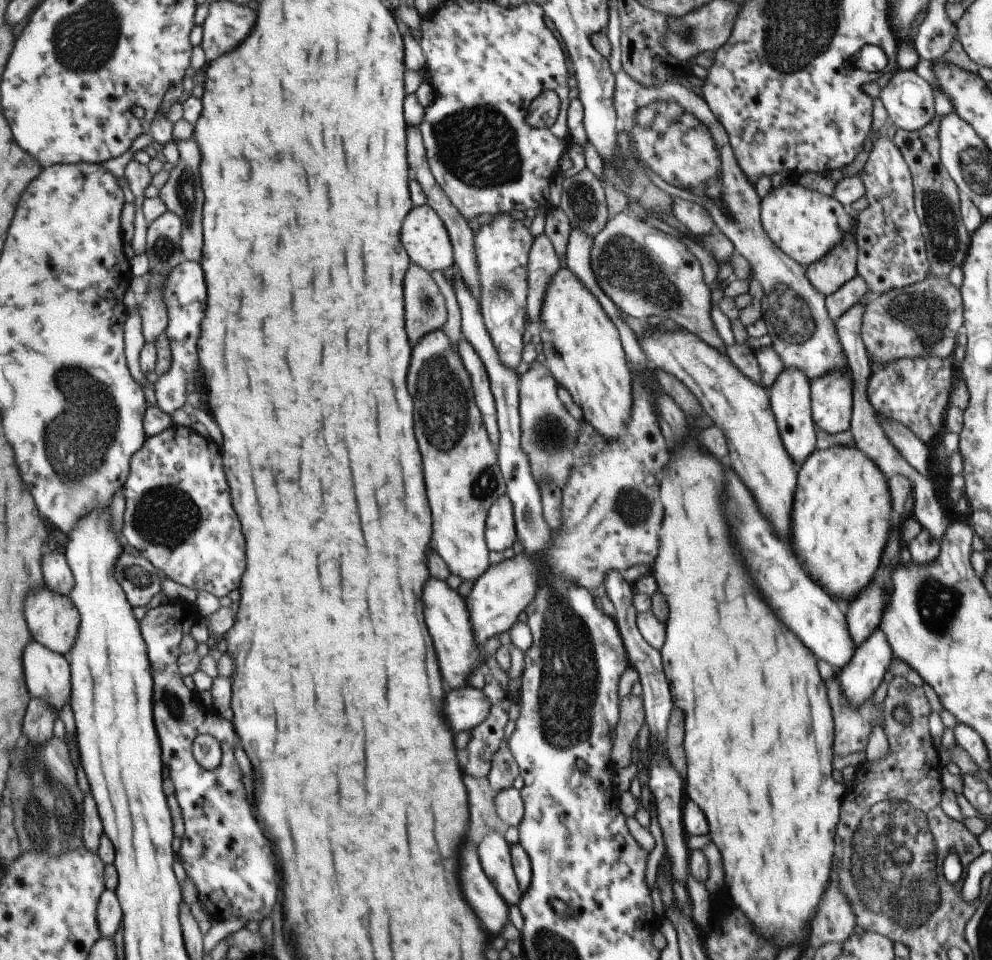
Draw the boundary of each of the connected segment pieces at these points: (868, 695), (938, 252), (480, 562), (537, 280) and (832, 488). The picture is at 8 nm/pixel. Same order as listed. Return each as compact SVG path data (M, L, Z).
M878 628L854 648L852 658L837 676L841 694L851 707L861 706L872 698L892 658L889 645Z
M931 120L923 128L907 132L898 129L892 143L899 149L912 180L912 199L925 250L928 256L930 274L935 277L947 277L953 267L960 267L965 258L970 234L964 227L960 215L958 187L942 166L937 136L937 121Z
M441 329L424 334L411 348L407 392L413 396L413 430L423 460L425 490L433 520L433 548L445 560L450 574L459 576L461 581L474 581L489 566L483 536L488 508L495 499L506 494L506 486L498 467L496 448L488 439L481 413L475 404L469 375Z
M544 232L532 240L527 268L528 289L525 307L526 320L531 323L538 322L550 277L560 268L552 242L544 235Z
M833 445L812 451L804 464L797 468L796 478L797 490L791 512L791 538L795 554L801 558L811 580L819 582L833 598L845 600L843 604L847 605L861 588L865 588L865 582L869 584L881 562L881 550L894 521L887 482L873 461L855 445Z

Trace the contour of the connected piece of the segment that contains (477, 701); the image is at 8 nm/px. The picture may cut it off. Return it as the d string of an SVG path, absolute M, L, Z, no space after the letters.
M474 686L455 689L453 692L447 692L445 696L443 712L453 732L471 730L485 720L489 711L487 697L481 689Z

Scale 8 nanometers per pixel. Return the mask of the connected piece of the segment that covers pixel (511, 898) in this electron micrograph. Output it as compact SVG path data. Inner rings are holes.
M499 833L485 836L479 846L479 864L499 892L499 896L508 904L518 904L522 892L519 890L510 859L509 845Z

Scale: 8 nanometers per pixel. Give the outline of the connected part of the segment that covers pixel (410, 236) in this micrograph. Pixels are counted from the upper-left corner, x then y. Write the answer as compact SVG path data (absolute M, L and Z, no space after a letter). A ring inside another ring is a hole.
M425 205L411 207L403 224L399 240L411 263L425 272L452 267L452 246L444 224L436 212Z

